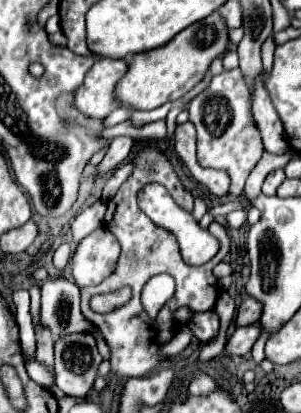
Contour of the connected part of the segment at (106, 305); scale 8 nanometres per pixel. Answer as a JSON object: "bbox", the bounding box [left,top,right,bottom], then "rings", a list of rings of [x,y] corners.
{"bbox":[90,289,129,313],"rings":[[[123,289],[123,291],[117,291],[117,293],[94,296],[90,301],[90,307],[95,311],[107,313],[107,311],[113,311],[115,305],[119,307],[119,305],[123,305],[127,301],[129,301],[129,289]]]}

